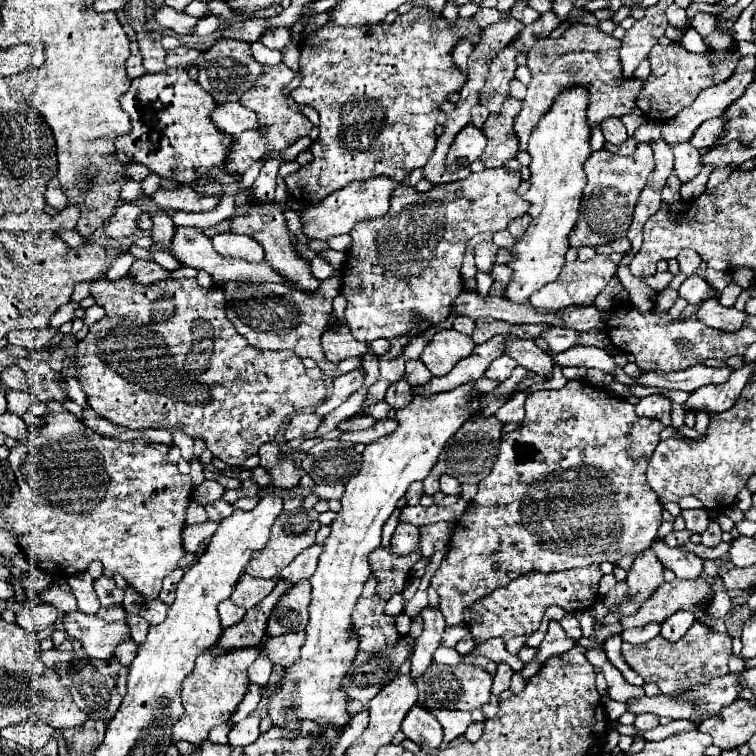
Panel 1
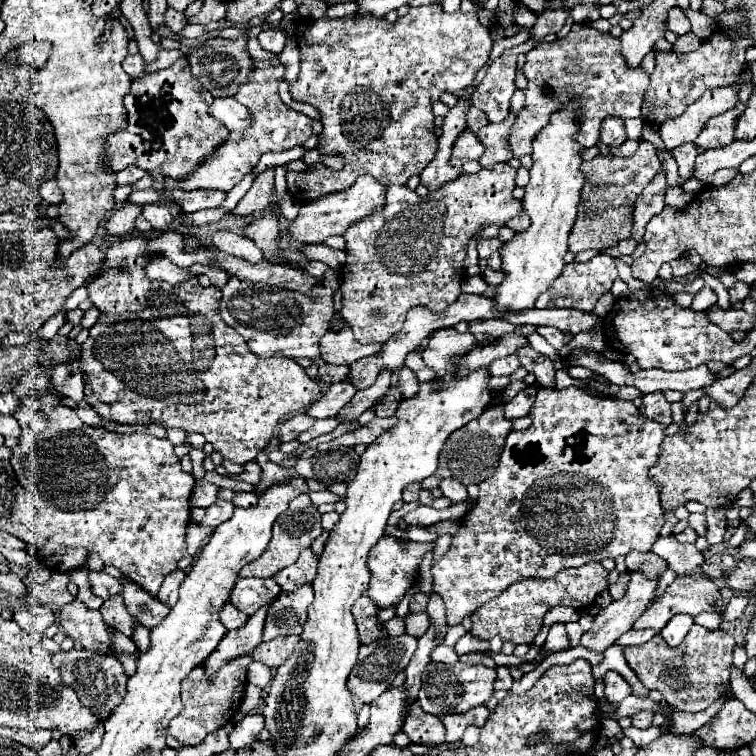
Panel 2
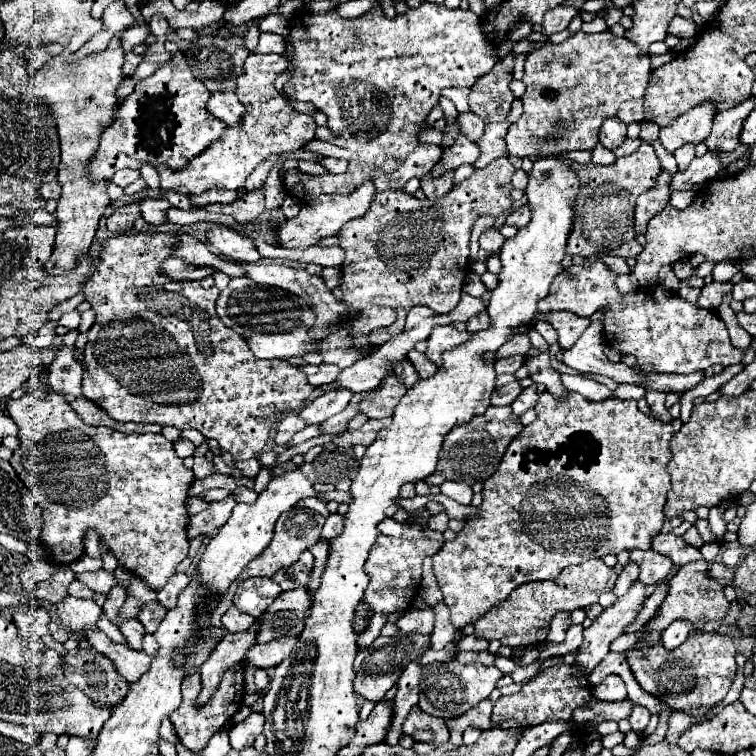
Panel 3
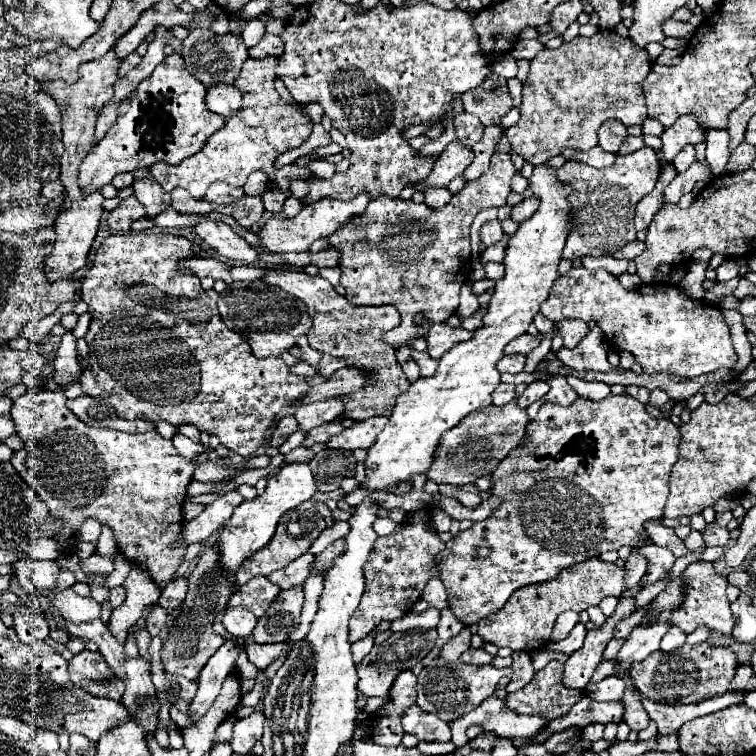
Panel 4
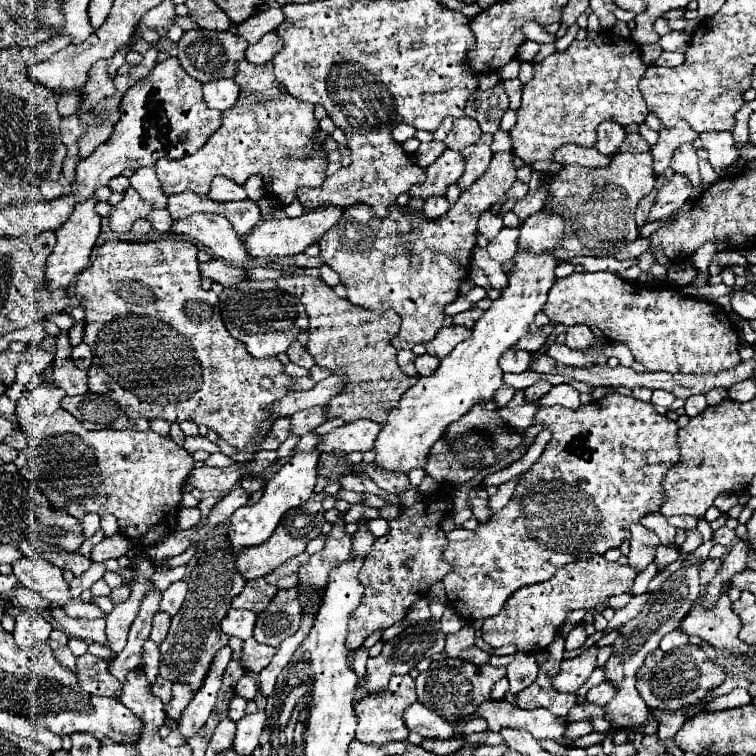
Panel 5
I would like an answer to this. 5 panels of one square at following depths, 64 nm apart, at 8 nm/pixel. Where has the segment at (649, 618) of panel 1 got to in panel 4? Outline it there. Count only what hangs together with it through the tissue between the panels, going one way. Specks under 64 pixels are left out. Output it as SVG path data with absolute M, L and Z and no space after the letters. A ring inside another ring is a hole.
M694 562L684 570L684 578L686 578L686 594L684 594L684 602L678 610L672 612L670 622L678 628L682 628L686 634L694 632L696 628L704 626L714 634L720 636L730 636L732 628L736 624L732 612L730 612L730 602L726 598L726 586L728 580L724 576L720 576L714 568L714 562Z

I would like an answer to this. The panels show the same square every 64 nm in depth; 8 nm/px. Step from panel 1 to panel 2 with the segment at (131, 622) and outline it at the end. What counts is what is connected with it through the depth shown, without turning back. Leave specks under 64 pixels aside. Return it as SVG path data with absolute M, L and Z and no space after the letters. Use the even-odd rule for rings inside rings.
M136 621L133 640L139 650L148 650L150 646L150 630Z

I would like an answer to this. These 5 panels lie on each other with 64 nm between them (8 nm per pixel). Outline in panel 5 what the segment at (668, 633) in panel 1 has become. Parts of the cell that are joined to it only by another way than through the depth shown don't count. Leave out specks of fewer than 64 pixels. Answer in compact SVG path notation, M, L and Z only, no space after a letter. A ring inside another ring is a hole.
M678 628L678 630L674 630L674 632L670 632L670 634L666 634L666 636L662 638L662 642L660 642L660 648L662 648L664 652L670 652L672 648L684 646L686 642L688 642L688 634L680 632L680 628Z

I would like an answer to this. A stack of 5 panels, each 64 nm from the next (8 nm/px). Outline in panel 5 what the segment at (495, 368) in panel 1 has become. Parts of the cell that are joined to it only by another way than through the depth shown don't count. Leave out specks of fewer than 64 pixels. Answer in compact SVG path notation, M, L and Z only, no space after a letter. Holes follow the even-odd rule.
M510 348L500 356L500 368L504 372L516 372L516 374L526 372L530 366L530 358L532 358L532 352L528 352L528 350Z

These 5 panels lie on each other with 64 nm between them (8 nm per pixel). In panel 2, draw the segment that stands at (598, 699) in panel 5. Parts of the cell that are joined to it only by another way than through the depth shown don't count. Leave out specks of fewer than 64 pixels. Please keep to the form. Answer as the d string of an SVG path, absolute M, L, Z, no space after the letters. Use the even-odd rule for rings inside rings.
M608 672L604 678L604 696L608 702L616 704L622 702L626 696L630 696L630 684L618 674L618 672Z

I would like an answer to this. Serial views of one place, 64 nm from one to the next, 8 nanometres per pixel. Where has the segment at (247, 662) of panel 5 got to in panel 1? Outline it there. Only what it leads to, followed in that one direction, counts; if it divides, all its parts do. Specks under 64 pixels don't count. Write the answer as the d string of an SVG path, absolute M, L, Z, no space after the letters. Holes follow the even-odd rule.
M304 632L282 634L282 636L276 636L276 638L270 638L266 644L262 644L260 654L268 656L272 664L290 666L300 656L300 648L302 648L304 640L306 640Z

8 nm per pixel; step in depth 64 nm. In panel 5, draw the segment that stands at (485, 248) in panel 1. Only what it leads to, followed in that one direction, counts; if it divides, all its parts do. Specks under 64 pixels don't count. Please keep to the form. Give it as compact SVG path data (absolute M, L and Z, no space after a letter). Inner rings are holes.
M486 210L482 216L480 216L480 220L478 220L478 230L480 230L480 234L482 236L486 236L488 240L494 240L496 238L496 234L502 230L502 218L500 216L496 216L496 214L492 214L490 210Z

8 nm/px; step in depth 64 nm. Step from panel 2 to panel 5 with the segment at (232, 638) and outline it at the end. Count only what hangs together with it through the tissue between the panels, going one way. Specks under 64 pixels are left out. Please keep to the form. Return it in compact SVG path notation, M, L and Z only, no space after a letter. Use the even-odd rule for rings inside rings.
M224 646L216 654L202 688L194 694L192 702L182 712L182 718L178 720L178 730L184 740L190 740L192 736L196 736L196 732L206 724L210 712L216 706L216 696L222 686L222 674L224 674L230 660L232 660L232 650L228 646Z

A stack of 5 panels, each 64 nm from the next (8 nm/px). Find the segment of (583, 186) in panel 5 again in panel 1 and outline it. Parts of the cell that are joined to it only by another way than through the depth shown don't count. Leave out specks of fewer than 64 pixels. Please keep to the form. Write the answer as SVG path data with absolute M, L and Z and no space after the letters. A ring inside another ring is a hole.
M640 142L632 156L620 156L610 150L598 150L586 160L584 170L588 176L588 184L584 188L576 228L570 232L572 248L610 244L612 240L626 236L638 194L642 192L648 174L654 170L654 154L648 142Z

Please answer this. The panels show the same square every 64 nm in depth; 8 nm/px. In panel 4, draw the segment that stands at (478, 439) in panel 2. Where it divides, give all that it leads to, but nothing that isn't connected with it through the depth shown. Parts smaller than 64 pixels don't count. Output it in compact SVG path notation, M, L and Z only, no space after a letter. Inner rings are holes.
M520 384L516 390L516 398L506 406L488 406L480 412L472 412L472 416L466 416L456 428L444 432L440 438L440 448L436 448L436 460L432 462L432 468L428 470L428 480L436 484L474 484L478 478L492 474L494 468L508 456L512 448L518 446L522 436L526 434L528 414L524 408L518 408L518 398L526 386Z

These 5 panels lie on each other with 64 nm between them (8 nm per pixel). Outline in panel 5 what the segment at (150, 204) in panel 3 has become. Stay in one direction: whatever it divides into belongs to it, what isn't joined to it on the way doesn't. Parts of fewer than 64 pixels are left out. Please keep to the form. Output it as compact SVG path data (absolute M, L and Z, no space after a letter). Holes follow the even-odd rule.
M148 166L148 168L138 168L132 176L130 176L130 186L140 194L142 200L150 200L156 208L164 208L168 196L162 192L160 180L156 176L156 168Z

